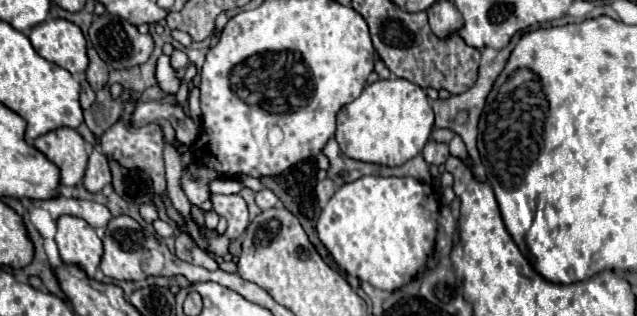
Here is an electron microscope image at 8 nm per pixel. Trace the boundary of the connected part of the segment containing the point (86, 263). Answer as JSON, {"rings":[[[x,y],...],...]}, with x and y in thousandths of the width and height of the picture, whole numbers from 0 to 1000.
{"rings":[[[96,684],[89,703],[88,772],[100,835],[126,842],[138,880],[151,880],[162,769],[149,728],[127,690]]]}

